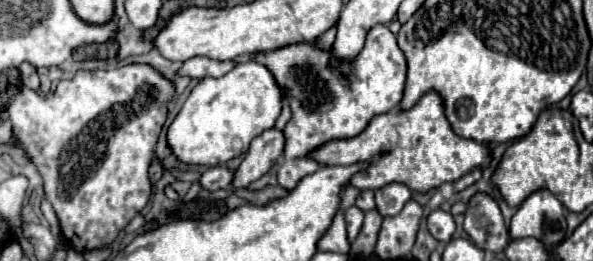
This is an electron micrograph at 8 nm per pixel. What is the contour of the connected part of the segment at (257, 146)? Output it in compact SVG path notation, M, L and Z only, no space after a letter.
M282 130L262 132L250 144L250 150L248 150L246 158L242 160L242 164L238 166L238 178L234 178L232 186L246 188L250 182L264 176L278 162L280 154L284 152L284 144L286 144L286 138L284 138Z

